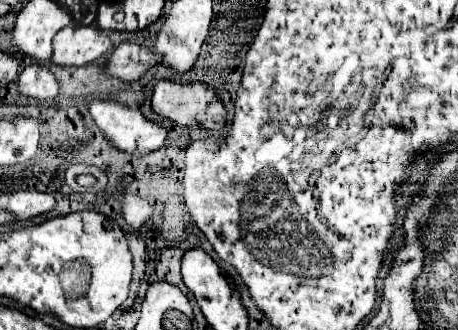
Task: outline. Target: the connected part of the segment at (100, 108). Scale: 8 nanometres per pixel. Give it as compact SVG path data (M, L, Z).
M93 100L89 104L89 112L93 116L93 120L97 122L97 126L101 128L101 132L107 136L107 140L111 140L111 144L127 154L135 154L135 156L145 156L157 148L161 148L161 144L165 144L167 138L167 130L155 122L151 122L149 118L145 118L139 110L133 110L117 100Z

